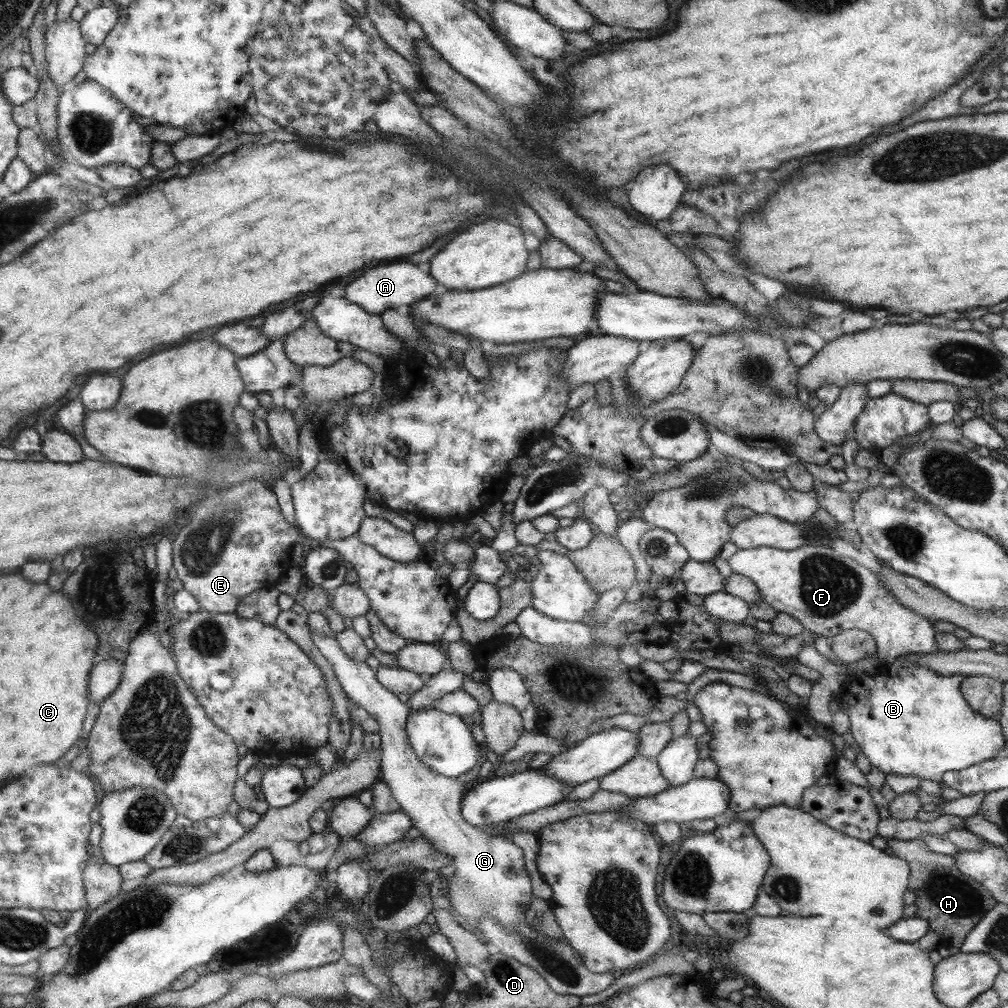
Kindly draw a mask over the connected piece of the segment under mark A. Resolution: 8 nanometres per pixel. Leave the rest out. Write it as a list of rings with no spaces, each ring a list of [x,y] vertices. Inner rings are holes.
[[[403,260],[403,262],[397,261],[393,264],[373,267],[357,274],[354,281],[344,286],[343,297],[358,304],[359,307],[363,307],[368,313],[380,315],[387,308],[403,310],[409,305],[425,299],[427,295],[432,294],[435,285],[435,279],[429,275],[429,272],[423,272],[417,265]]]

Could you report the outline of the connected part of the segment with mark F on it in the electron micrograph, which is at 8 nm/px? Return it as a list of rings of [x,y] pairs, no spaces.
[[[831,547],[739,549],[727,562],[731,572],[753,582],[765,604],[777,613],[793,617],[806,632],[828,638],[850,629],[868,632],[875,641],[880,666],[892,663],[901,654],[938,651],[932,621],[903,607],[895,595],[883,587],[877,573],[839,555]]]

